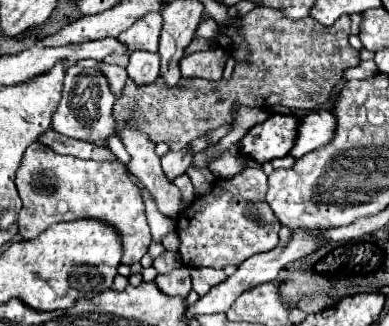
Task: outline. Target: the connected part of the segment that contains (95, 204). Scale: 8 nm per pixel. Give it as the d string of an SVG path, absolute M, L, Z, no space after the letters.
M32 142L16 172L16 186L22 198L22 210L18 214L22 240L36 238L56 222L88 218L110 224L120 234L124 248L122 264L130 266L140 262L140 258L148 252L152 236L144 216L144 202L140 190L130 182L124 164L60 156L50 152L46 146Z

